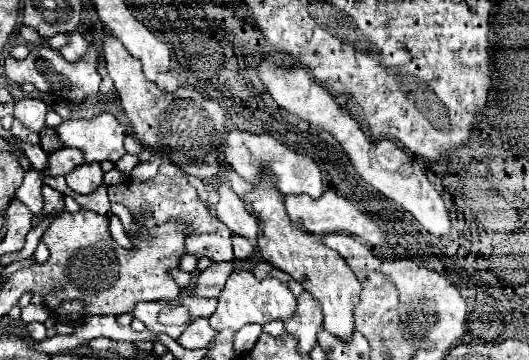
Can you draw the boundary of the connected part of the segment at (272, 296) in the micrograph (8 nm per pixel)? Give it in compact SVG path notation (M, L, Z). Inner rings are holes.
M238 270L232 272L224 290L218 296L218 308L216 312L210 316L210 326L214 330L222 330L222 328L230 328L230 330L240 330L246 324L268 324L272 320L290 320L290 316L294 316L294 308L296 308L296 298L292 296L292 292L288 290L286 284L274 280L274 278L264 278L258 280L252 272L246 270Z

